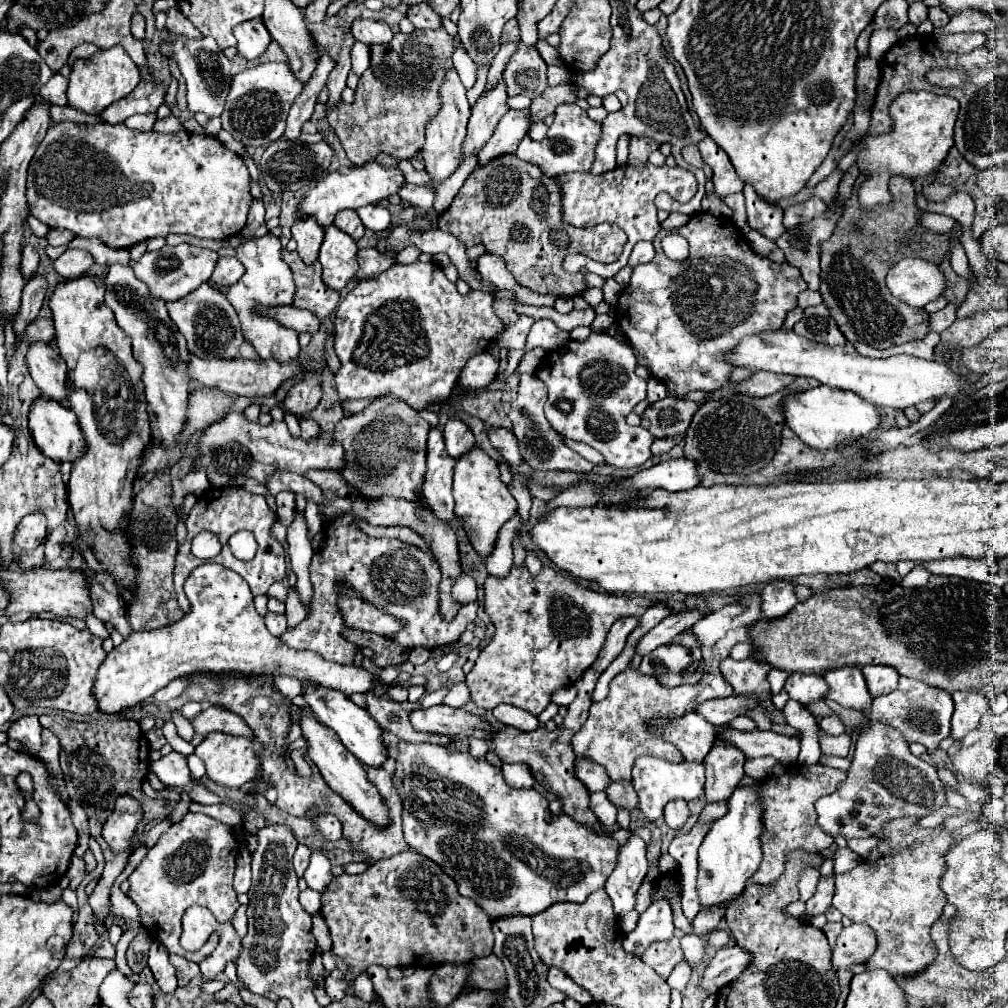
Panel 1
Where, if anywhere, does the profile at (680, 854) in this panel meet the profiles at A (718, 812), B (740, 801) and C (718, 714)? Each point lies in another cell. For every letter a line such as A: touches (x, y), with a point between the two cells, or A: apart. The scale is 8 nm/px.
A: touches (702, 823)
B: touches (697, 868)
C: apart

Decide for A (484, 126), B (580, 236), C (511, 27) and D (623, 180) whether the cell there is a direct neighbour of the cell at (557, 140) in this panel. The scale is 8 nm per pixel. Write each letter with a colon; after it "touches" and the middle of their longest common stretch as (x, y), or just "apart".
A: apart
B: touches (535, 164)
C: apart
D: touches (572, 172)

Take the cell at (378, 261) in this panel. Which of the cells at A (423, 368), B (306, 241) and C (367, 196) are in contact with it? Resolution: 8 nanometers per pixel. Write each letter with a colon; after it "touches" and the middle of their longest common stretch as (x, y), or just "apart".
A: touches (377, 275)
B: apart
C: apart

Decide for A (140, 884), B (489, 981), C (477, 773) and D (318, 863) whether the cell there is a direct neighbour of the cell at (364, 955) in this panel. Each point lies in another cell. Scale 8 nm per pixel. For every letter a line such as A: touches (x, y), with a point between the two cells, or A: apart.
A: apart
B: touches (482, 957)
C: touches (452, 879)
D: touches (329, 885)

